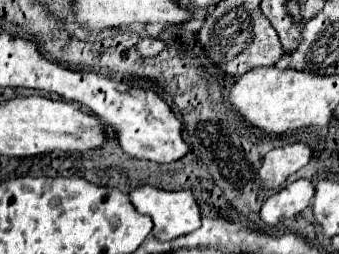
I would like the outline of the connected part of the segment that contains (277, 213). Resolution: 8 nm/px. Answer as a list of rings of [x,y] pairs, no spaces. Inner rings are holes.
[[[308,179],[288,183],[284,189],[268,197],[260,209],[260,219],[266,225],[278,225],[304,211],[314,197],[314,185]]]

